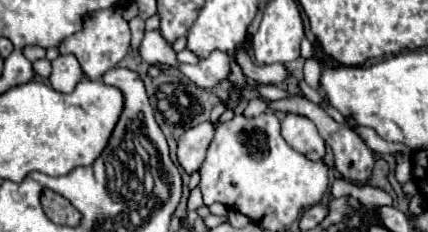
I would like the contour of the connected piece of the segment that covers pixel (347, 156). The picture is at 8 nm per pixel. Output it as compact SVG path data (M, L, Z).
M297 97L297 99L283 99L283 101L269 101L269 107L275 109L275 111L285 111L285 113L297 113L297 115L303 115L303 117L309 117L315 125L317 125L317 131L319 135L325 139L327 145L331 145L333 153L335 153L335 167L337 171L343 175L343 179L351 179L351 181L365 181L369 175L371 175L371 169L373 169L373 153L371 149L367 149L367 145L359 139L359 135L349 129L347 125L343 123L337 123L333 117L327 115L325 109L321 109L319 105L311 103L309 99L305 97Z

